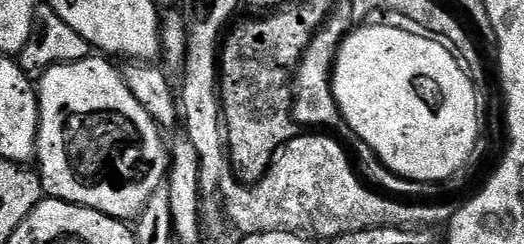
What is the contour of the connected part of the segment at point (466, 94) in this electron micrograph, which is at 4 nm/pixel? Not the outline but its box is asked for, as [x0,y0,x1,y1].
[332,24,480,182]

